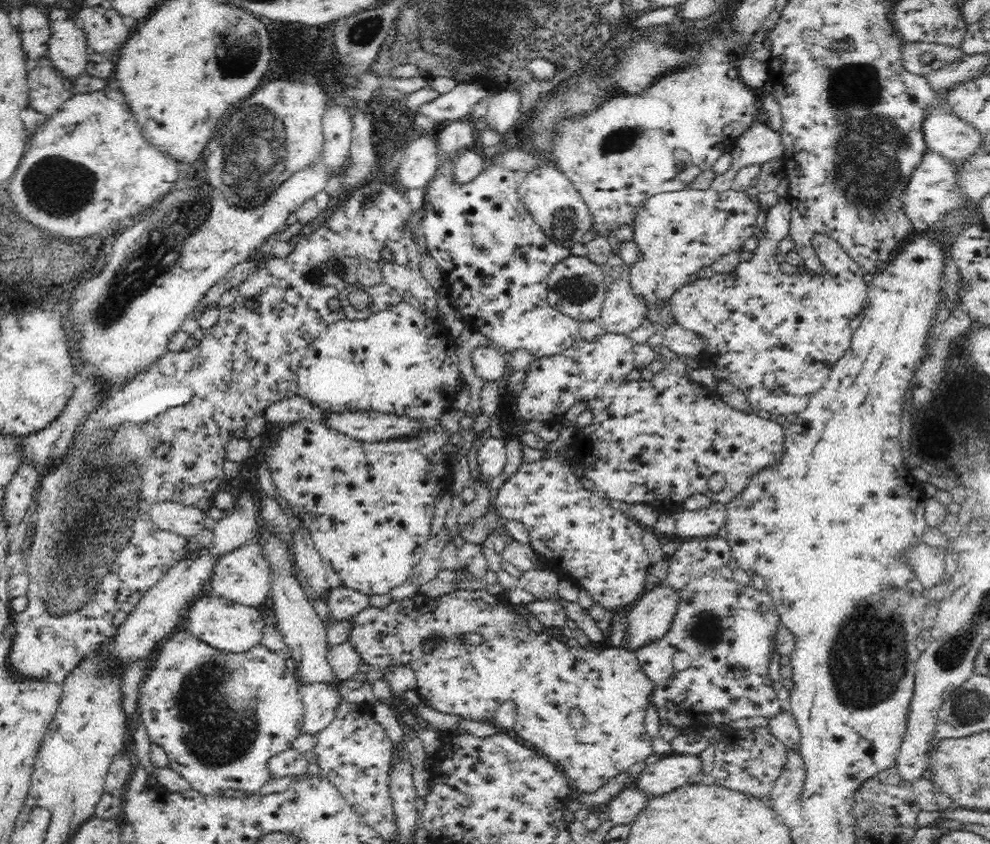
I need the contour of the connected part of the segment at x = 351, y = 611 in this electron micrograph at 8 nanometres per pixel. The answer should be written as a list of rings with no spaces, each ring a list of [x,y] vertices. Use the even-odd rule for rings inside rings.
[[[330,588],[328,607],[336,621],[346,621],[356,617],[371,606],[369,597],[352,588]]]

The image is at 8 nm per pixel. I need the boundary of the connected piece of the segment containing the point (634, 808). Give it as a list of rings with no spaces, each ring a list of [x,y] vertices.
[[[628,786],[613,796],[603,807],[606,822],[612,825],[628,825],[634,822],[641,810],[644,810],[646,803],[650,798],[636,789],[634,786]]]

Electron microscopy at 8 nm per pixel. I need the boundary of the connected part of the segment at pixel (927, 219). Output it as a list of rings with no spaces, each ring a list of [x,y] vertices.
[[[930,150],[924,153],[924,160],[920,160],[920,166],[916,166],[916,170],[912,172],[908,186],[904,186],[904,194],[900,198],[904,203],[904,214],[917,231],[924,231],[940,220],[944,214],[958,210],[964,202],[962,193],[958,189],[955,161],[947,157],[942,158],[938,154],[940,153]]]

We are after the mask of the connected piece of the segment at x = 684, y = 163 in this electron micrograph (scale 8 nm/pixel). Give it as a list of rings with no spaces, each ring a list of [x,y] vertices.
[[[687,68],[681,71],[674,71],[664,75],[660,82],[652,83],[652,86],[642,91],[642,94],[628,95],[618,93],[617,95],[610,95],[609,99],[606,99],[606,102],[598,107],[596,112],[592,112],[588,116],[582,116],[582,118],[568,118],[568,120],[560,122],[558,132],[554,136],[554,151],[551,152],[549,158],[554,161],[557,168],[573,183],[576,190],[583,196],[590,215],[592,215],[593,234],[615,240],[615,234],[618,230],[622,230],[622,226],[633,226],[635,212],[650,196],[688,188],[705,171],[712,171],[713,165],[720,156],[734,150],[738,138],[744,132],[750,130],[752,125],[756,124],[758,120],[761,120],[762,114],[759,112],[759,106],[757,106],[759,100],[760,98],[755,88],[748,87],[742,81],[738,82],[738,80],[730,80],[730,78],[712,78],[708,74],[702,74],[698,68],[696,70],[694,68]]]

